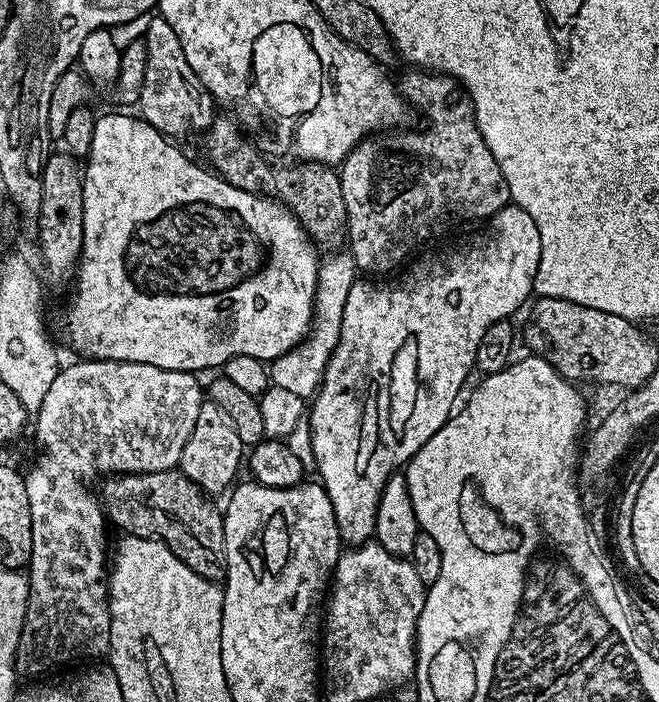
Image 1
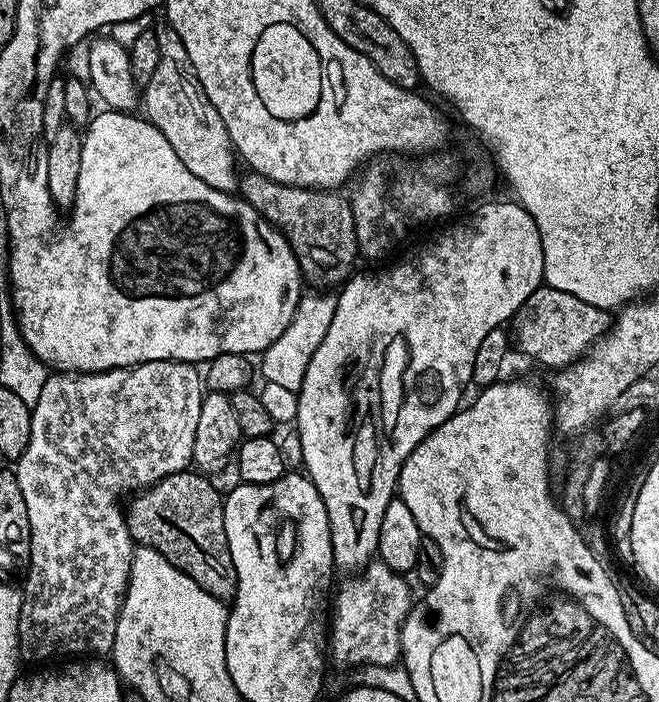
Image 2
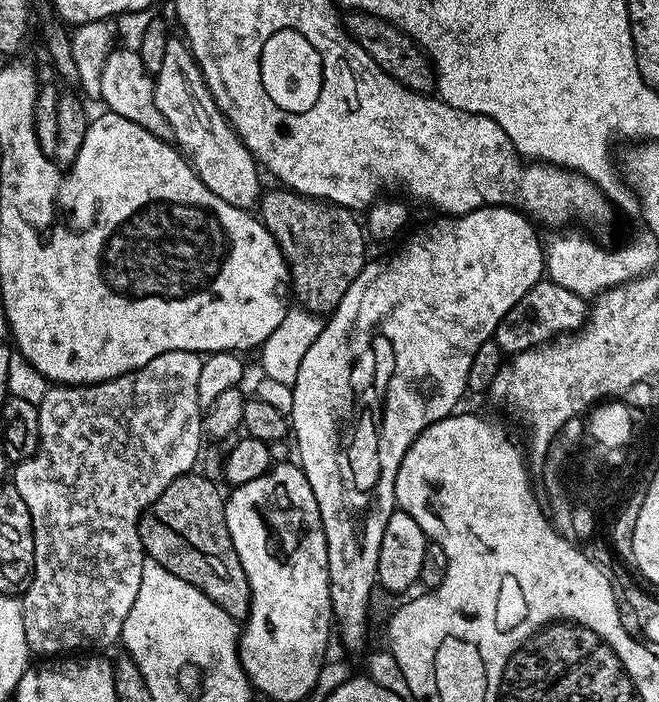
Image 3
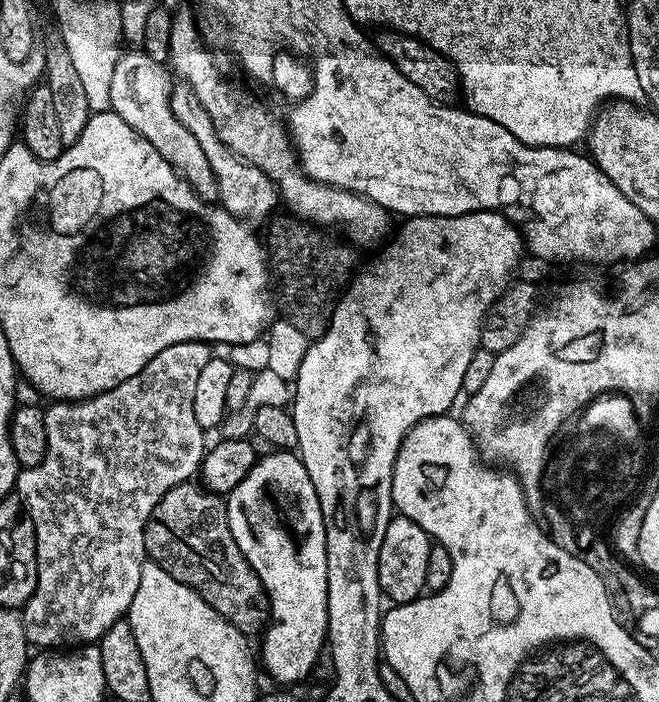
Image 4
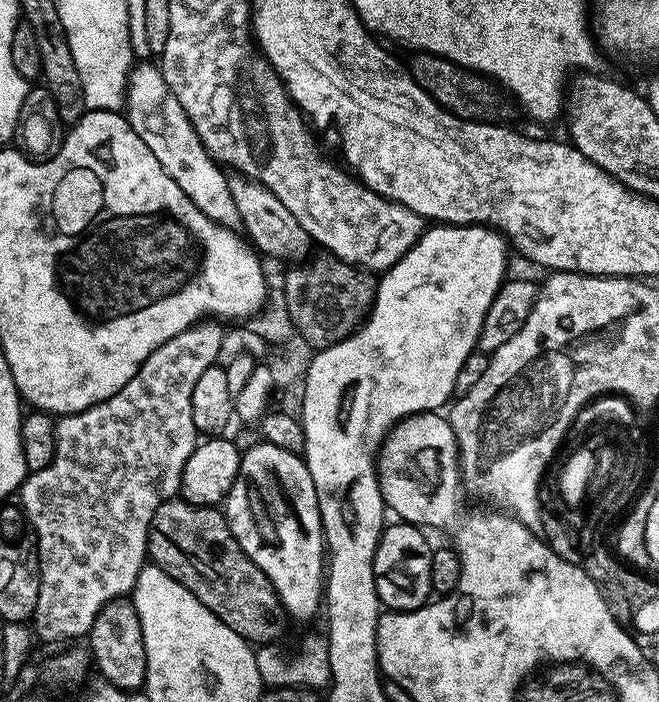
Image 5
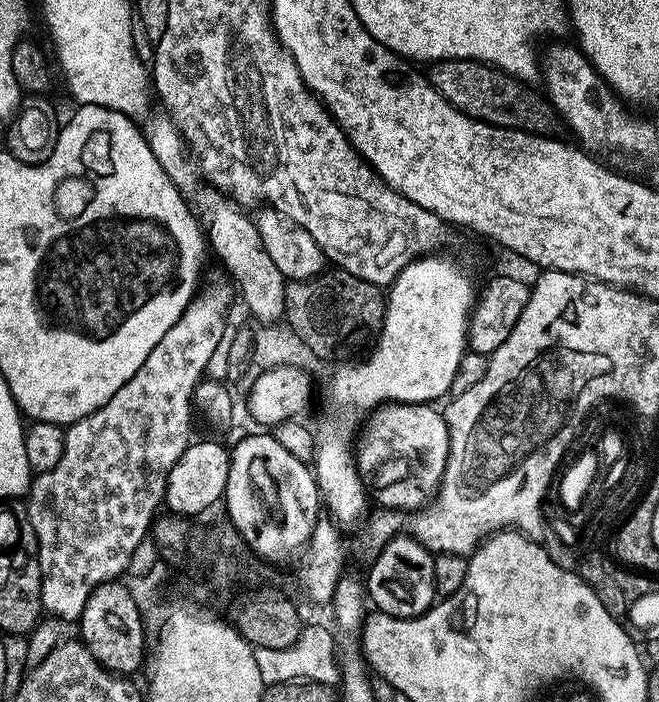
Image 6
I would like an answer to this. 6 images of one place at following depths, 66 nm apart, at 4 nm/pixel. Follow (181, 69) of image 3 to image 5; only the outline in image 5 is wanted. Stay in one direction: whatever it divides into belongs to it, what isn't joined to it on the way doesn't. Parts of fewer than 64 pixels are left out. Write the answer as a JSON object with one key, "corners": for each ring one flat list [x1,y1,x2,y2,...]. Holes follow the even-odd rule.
{"corners":[[239,174,229,179,228,186,230,194,234,196,234,206,238,208,243,235,257,253,265,257,273,256,276,260,292,260,288,262,300,262,309,255,310,241,306,230,302,230,298,218,294,218,294,214,290,214,290,210,286,210,286,206,282,206,282,202,278,202,270,190,266,190,266,186]]}

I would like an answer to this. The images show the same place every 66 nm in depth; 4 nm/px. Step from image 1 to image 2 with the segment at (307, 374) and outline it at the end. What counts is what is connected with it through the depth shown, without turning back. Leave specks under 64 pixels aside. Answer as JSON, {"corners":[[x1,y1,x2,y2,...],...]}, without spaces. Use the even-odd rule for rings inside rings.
{"corners":[[324,290,305,291,294,310,294,318,290,318,290,326,286,326,280,337,274,338,272,345,259,357,259,375,261,372,265,381,299,393,302,378,306,378,306,366,310,366,310,358,314,358,318,346,322,346,322,338,326,338,326,330,330,330,330,322,334,322,335,309,335,295]]}

